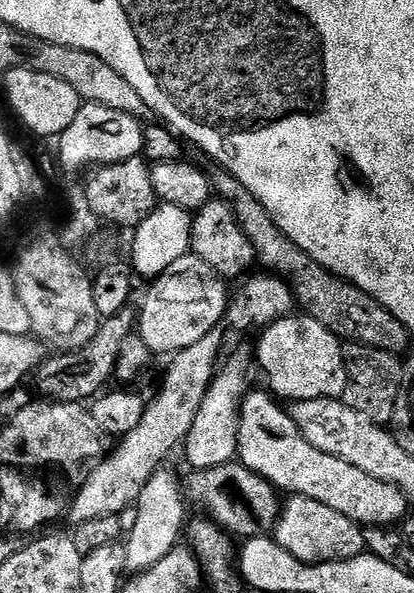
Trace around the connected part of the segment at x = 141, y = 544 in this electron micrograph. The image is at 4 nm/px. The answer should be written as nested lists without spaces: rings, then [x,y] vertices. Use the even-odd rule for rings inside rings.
[[[159,470],[153,475],[151,482],[143,486],[143,494],[139,494],[135,505],[138,512],[135,530],[131,530],[124,541],[127,550],[127,569],[133,574],[143,573],[151,566],[155,566],[155,562],[167,558],[167,554],[171,554],[171,550],[178,547],[180,540],[177,539],[180,536],[182,539],[183,529],[187,524],[187,519],[185,520],[187,501],[182,481],[179,476],[177,480],[175,473],[165,471]]]

